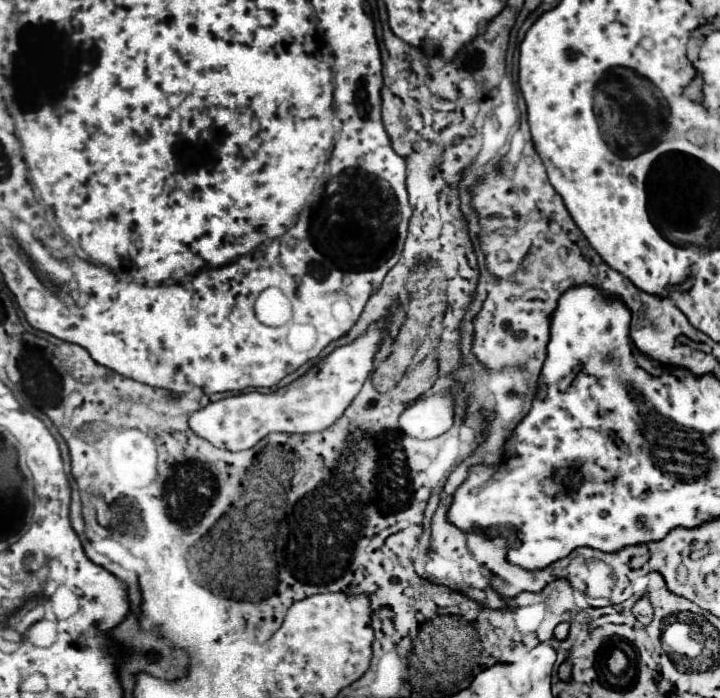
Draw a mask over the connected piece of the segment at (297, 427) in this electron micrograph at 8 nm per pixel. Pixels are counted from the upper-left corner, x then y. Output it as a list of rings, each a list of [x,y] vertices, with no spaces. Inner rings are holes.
[[[376,322],[368,328],[364,336],[348,346],[336,348],[330,356],[314,364],[304,376],[288,386],[282,386],[270,394],[246,392],[230,396],[208,404],[188,416],[190,430],[214,444],[216,448],[226,448],[230,452],[240,452],[254,448],[270,432],[288,434],[314,434],[322,432],[338,422],[350,402],[358,396],[364,380],[372,370],[372,358],[378,350],[378,342],[384,336],[384,322]]]

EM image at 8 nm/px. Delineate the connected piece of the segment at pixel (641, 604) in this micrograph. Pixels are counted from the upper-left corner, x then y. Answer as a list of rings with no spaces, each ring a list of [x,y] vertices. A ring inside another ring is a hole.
[[[642,598],[642,600],[638,600],[638,602],[634,604],[632,612],[634,612],[636,620],[638,620],[638,622],[642,622],[644,626],[648,626],[648,624],[652,622],[652,606],[650,606],[648,598]]]

